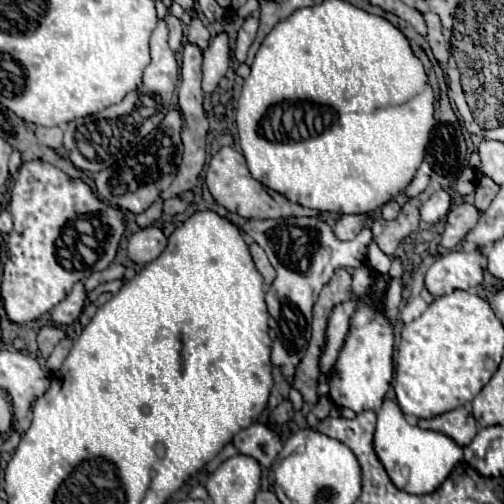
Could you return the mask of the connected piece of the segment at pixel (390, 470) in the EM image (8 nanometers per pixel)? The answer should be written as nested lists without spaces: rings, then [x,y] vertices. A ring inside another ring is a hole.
[[[386,399],[382,409],[378,411],[378,425],[374,433],[374,451],[384,465],[388,477],[398,489],[406,493],[420,495],[420,493],[434,493],[442,483],[444,477],[458,465],[462,457],[462,447],[456,445],[448,435],[438,431],[426,431],[416,425],[410,425],[400,411],[400,407]]]

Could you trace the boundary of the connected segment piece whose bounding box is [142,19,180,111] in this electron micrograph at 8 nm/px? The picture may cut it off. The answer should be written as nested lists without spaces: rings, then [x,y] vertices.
[[[164,19],[158,21],[158,27],[150,39],[152,63],[144,71],[142,89],[150,93],[162,105],[162,111],[170,109],[172,97],[178,85],[178,63],[174,51],[168,47],[168,25]]]

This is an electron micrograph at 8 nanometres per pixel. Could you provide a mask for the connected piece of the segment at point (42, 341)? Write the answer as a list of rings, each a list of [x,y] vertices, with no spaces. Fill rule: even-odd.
[[[42,327],[38,333],[38,349],[44,357],[50,357],[52,349],[64,339],[64,331],[58,327]]]

